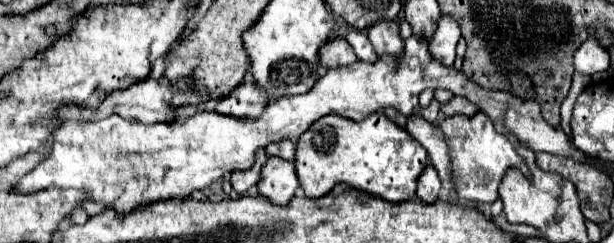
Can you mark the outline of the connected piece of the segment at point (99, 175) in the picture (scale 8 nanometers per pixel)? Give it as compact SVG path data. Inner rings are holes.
M410 36L404 42L404 56L400 58L398 68L394 56L382 56L376 64L358 60L350 66L328 70L316 80L310 92L270 102L258 120L238 120L216 112L196 112L194 116L178 116L174 122L160 124L128 122L116 114L100 122L84 122L74 120L82 114L82 108L62 106L58 114L64 118L64 124L50 138L50 158L26 174L18 182L16 190L36 192L48 186L78 188L86 190L92 200L104 202L120 214L128 214L136 206L146 206L158 200L188 198L194 190L206 188L208 184L220 180L226 172L248 170L254 164L254 152L258 148L266 148L268 144L284 138L298 140L298 136L322 116L336 114L358 122L388 106L396 108L404 116L412 116L418 112L418 96L426 88L446 88L456 96L464 96L492 120L504 116L506 128L534 152L548 152L592 164L592 158L578 150L562 128L552 128L546 120L542 120L536 102L522 102L508 92L494 92L474 84L474 80L466 80L460 70L432 60L428 44L420 42L416 36ZM112 156L116 158L114 166L110 160Z

